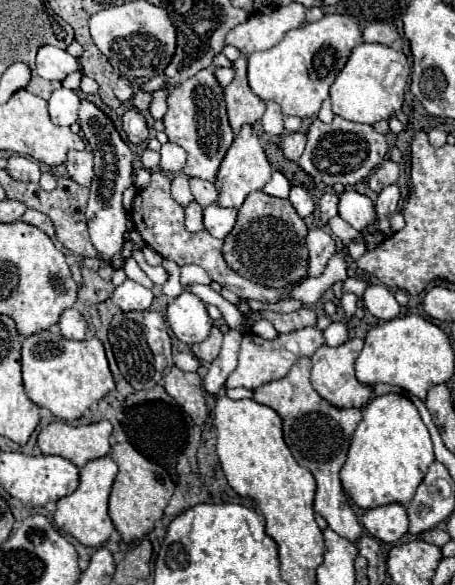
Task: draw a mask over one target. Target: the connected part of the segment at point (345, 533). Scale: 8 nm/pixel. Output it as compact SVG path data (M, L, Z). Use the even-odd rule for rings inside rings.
M310 358L299 359L285 378L277 380L277 382L263 384L257 390L253 390L253 400L273 408L281 416L283 438L285 438L293 458L315 476L317 492L315 492L313 510L317 514L321 514L327 520L329 528L335 530L339 536L347 538L349 542L357 542L363 536L363 530L361 530L361 526L349 506L349 500L341 488L339 470L345 464L353 432L363 416L361 416L359 408L337 408L337 406L329 404L325 398L321 398L315 392L315 388L311 386L311 368Z

